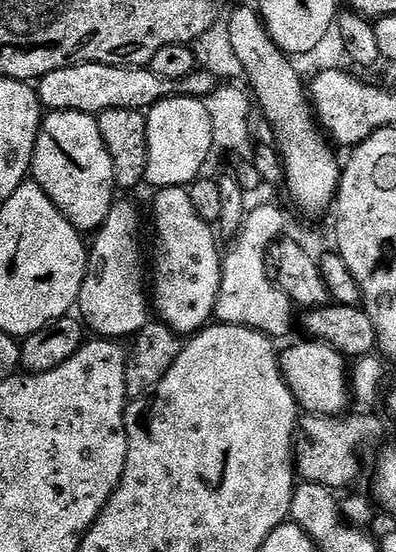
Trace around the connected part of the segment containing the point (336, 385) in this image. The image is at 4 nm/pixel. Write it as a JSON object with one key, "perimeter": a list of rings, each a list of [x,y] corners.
{"perimeter":[[[306,341],[295,343],[282,352],[279,368],[285,381],[304,412],[312,415],[342,416],[348,410],[349,400],[349,363],[344,354],[328,343]]]}

